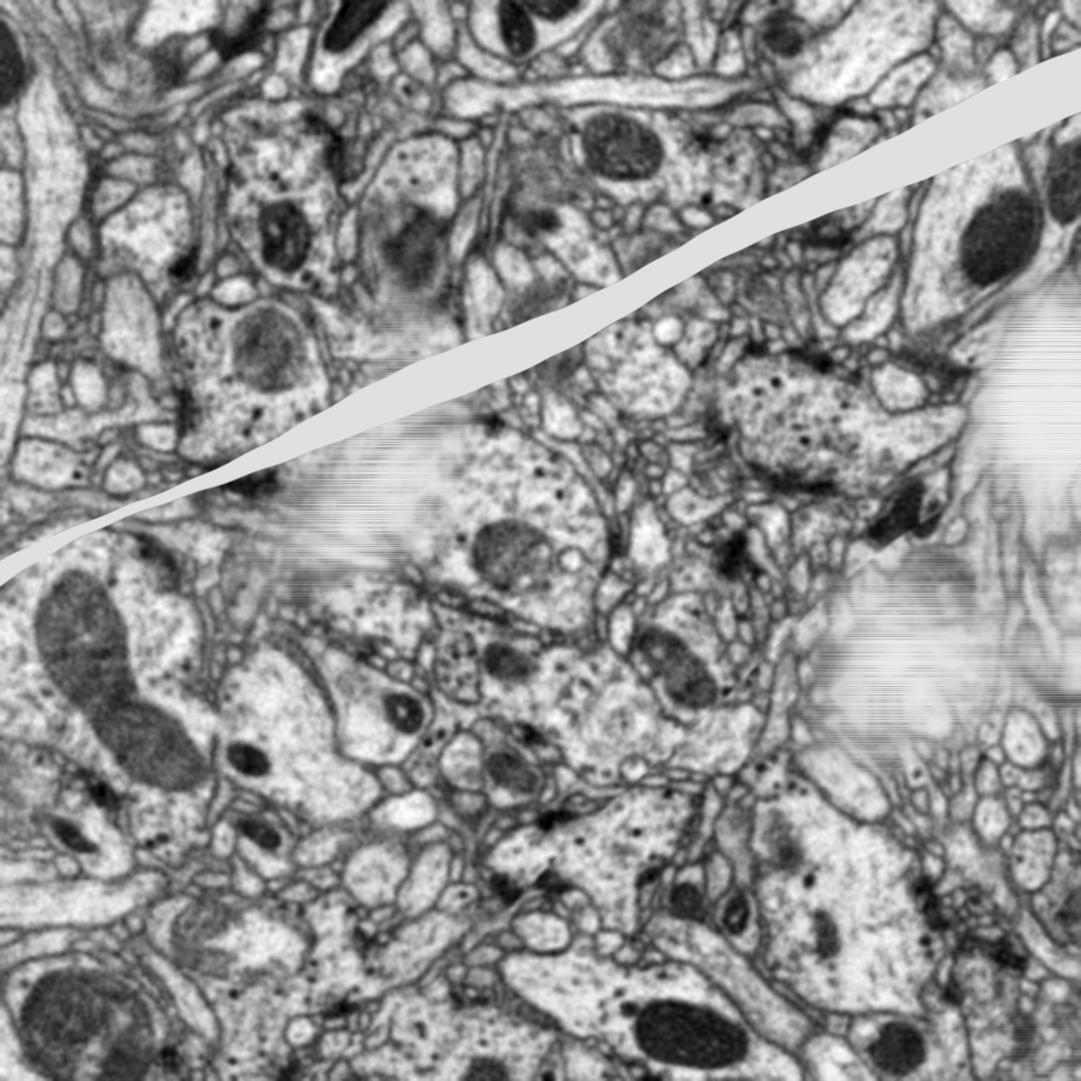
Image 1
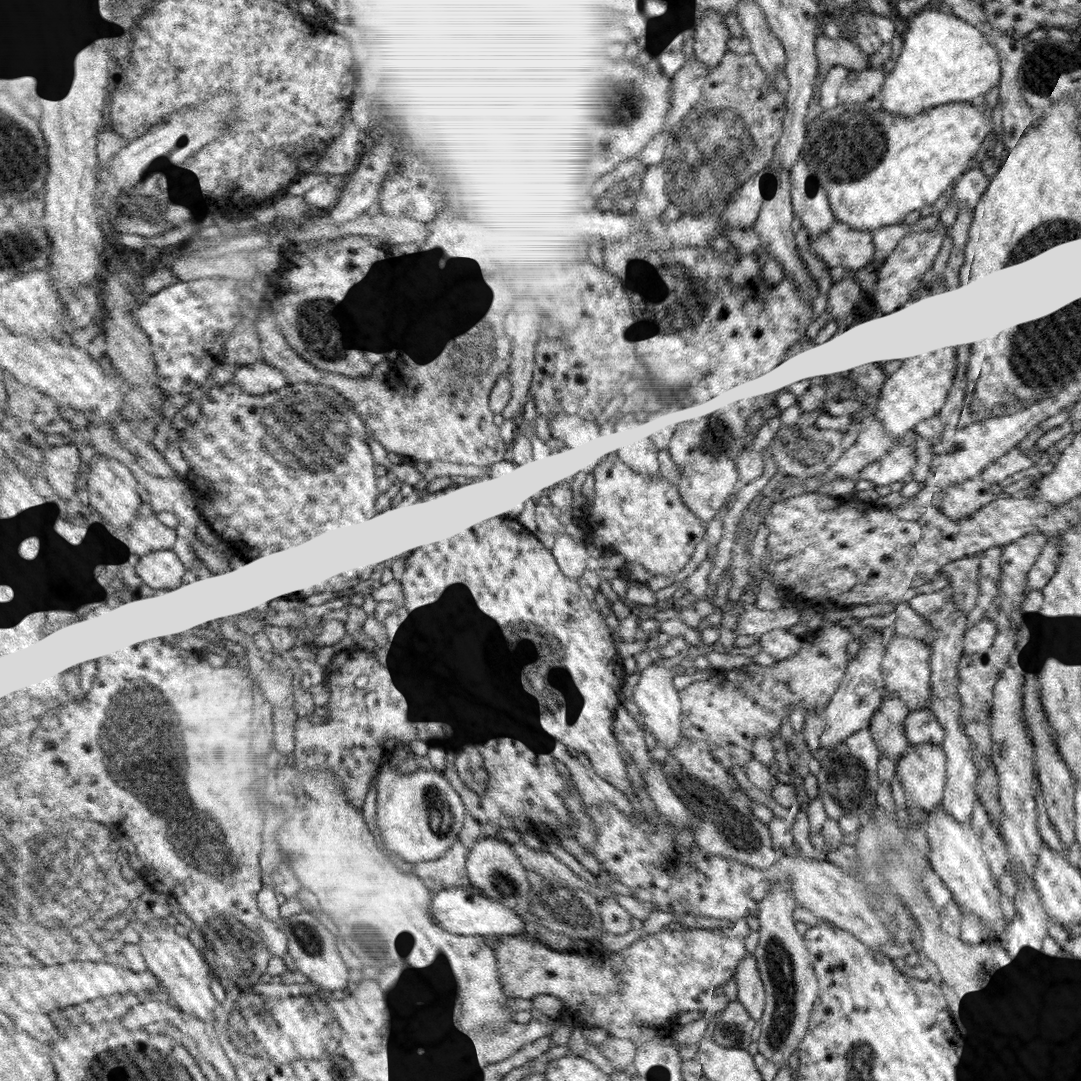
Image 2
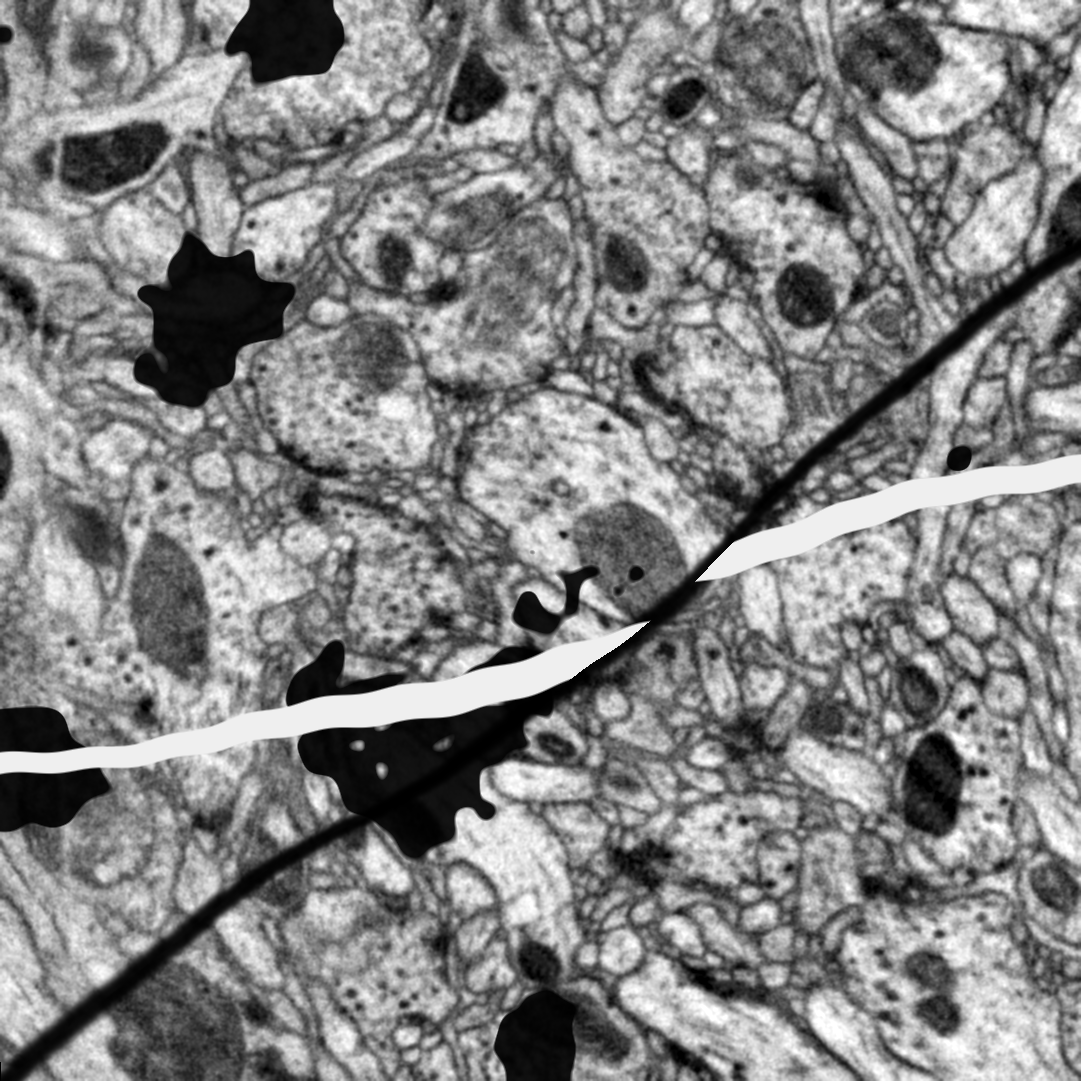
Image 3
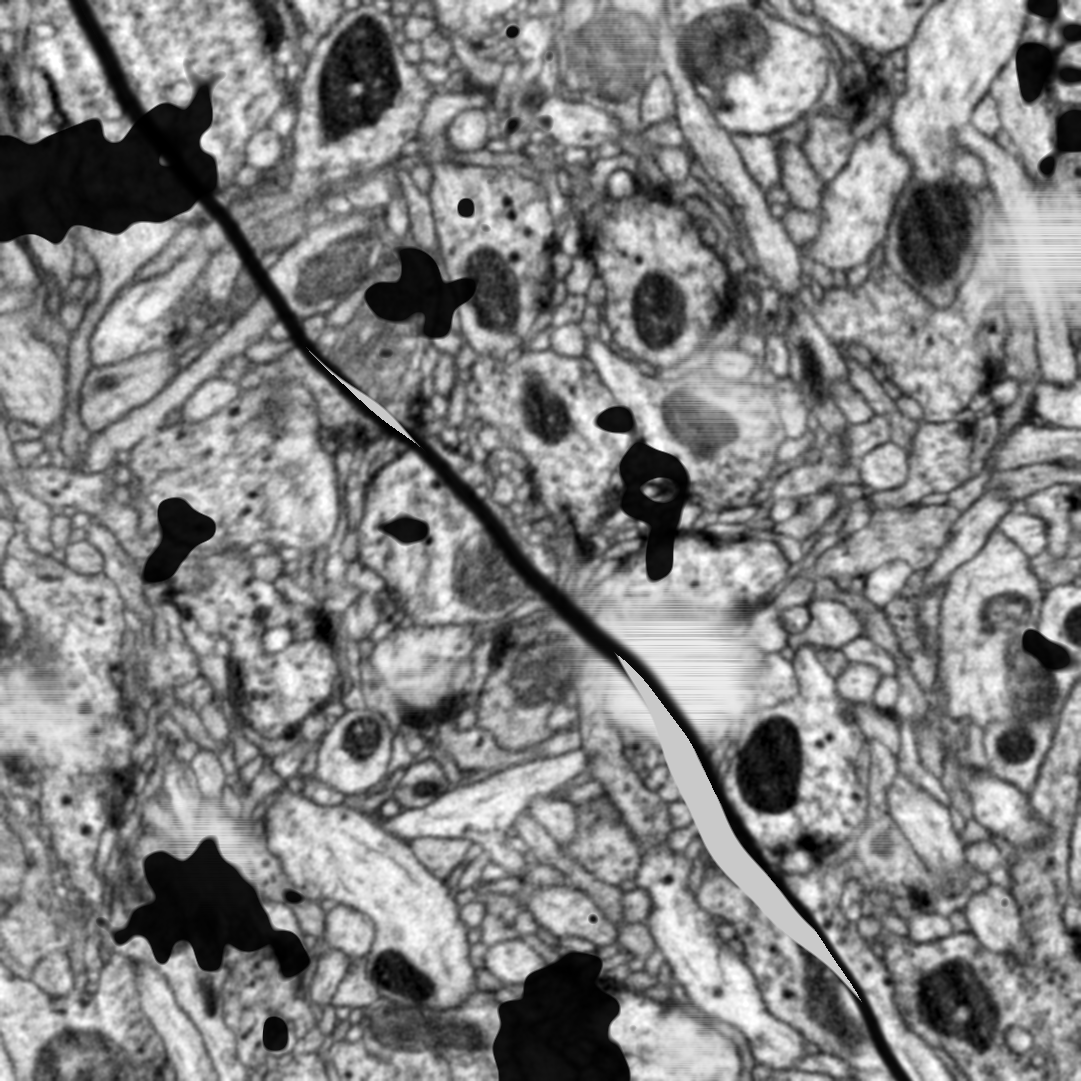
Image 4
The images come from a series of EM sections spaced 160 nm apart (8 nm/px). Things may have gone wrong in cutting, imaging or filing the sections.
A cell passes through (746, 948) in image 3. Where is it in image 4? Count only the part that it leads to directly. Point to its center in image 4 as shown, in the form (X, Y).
(564, 910)

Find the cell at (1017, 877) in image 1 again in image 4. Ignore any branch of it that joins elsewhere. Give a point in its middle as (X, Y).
(994, 919)

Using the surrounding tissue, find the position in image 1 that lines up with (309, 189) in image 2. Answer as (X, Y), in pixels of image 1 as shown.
(269, 77)

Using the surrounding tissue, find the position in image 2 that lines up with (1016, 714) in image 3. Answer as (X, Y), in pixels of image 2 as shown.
(950, 795)

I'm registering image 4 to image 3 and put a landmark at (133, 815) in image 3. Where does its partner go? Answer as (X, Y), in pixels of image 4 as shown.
(7, 851)

